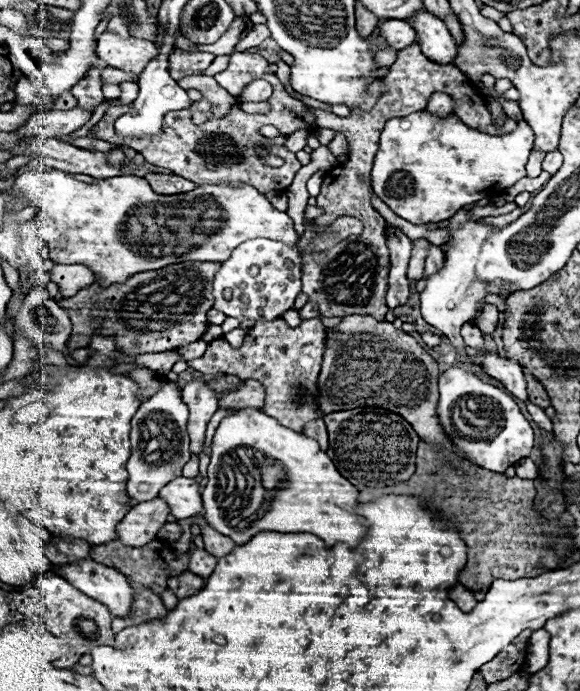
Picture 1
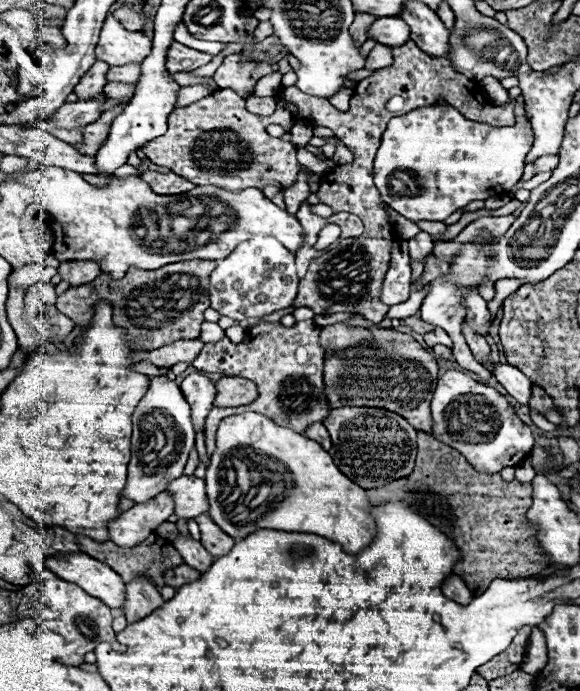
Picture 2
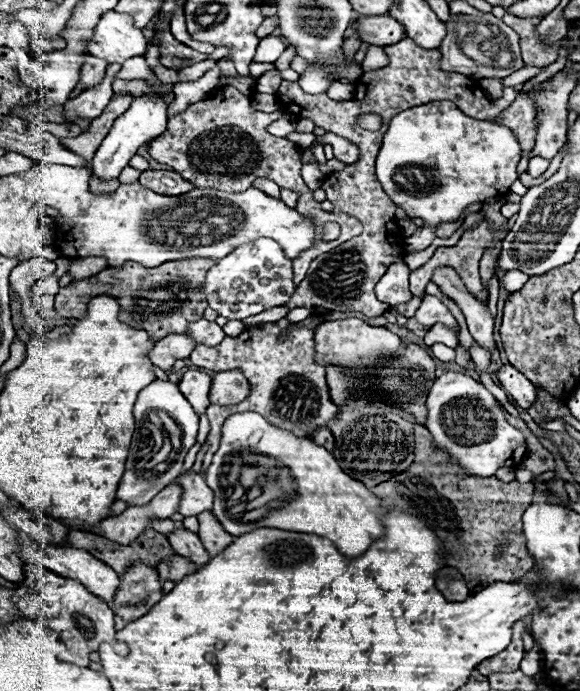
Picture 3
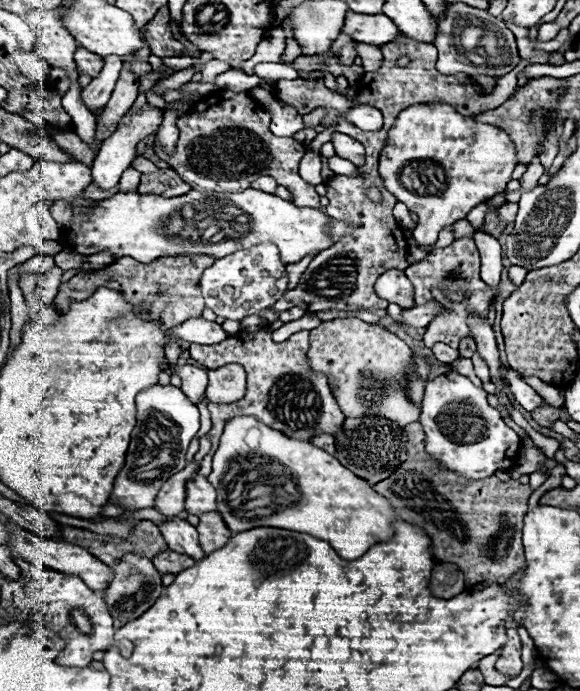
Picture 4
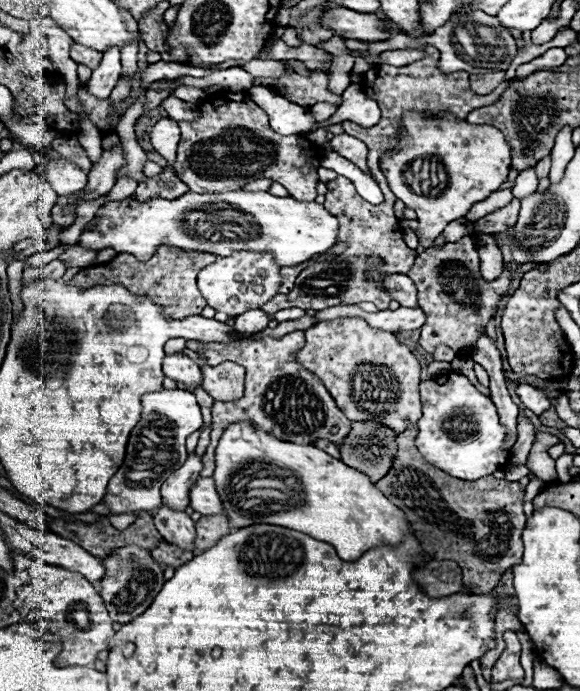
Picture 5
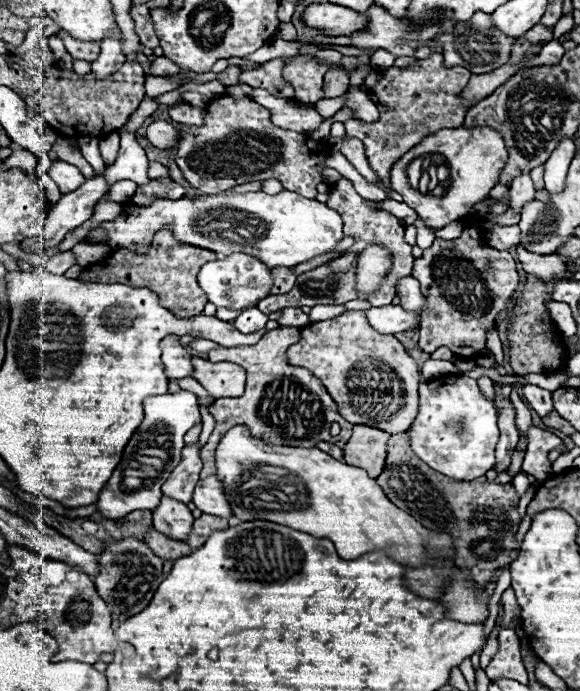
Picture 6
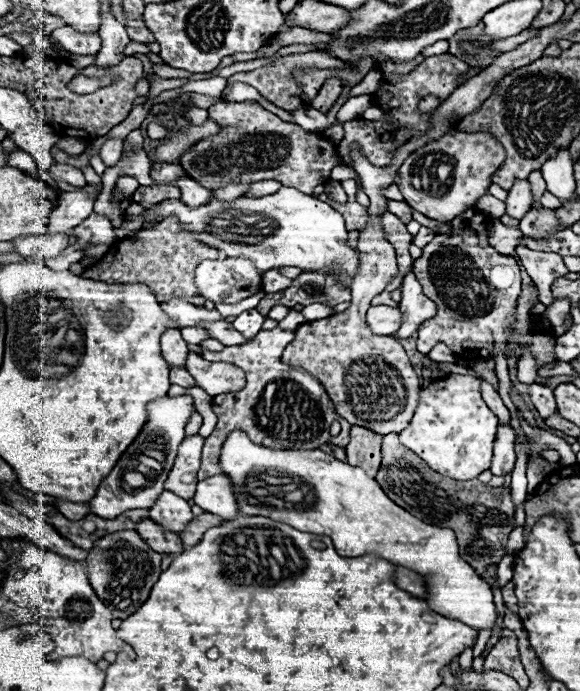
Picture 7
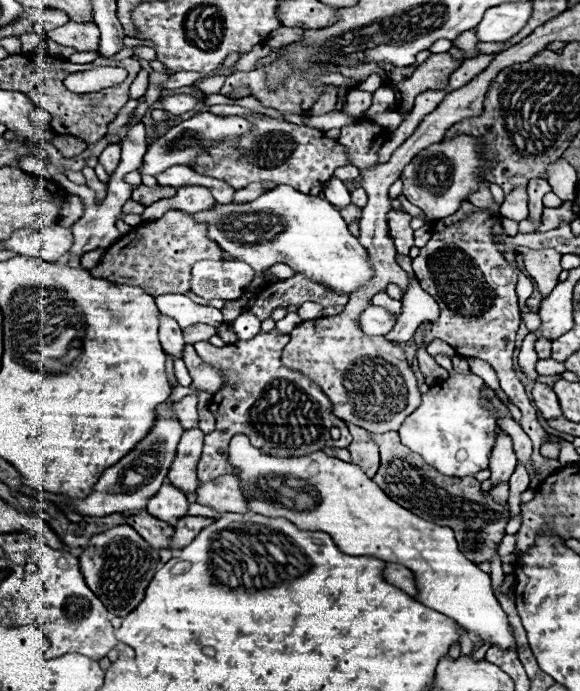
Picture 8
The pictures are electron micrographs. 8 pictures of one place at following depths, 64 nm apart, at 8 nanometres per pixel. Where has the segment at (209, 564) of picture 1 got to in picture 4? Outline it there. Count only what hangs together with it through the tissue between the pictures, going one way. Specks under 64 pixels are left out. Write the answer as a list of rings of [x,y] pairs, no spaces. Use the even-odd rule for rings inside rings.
[[[172,516],[164,524],[158,524],[158,528],[160,528],[166,544],[170,546],[170,550],[186,552],[188,556],[194,556],[196,560],[204,558],[204,552],[198,544],[198,532],[188,520]]]

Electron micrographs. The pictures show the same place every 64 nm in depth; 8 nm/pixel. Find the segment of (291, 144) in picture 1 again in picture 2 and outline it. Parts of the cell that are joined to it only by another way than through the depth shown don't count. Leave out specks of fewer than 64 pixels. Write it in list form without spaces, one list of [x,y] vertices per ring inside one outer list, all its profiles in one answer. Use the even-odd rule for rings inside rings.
[[[298,122],[298,124],[294,124],[292,126],[292,130],[290,130],[290,134],[292,134],[292,144],[296,146],[296,148],[304,148],[306,144],[308,144],[308,140],[312,138],[312,124],[308,124],[308,122]]]

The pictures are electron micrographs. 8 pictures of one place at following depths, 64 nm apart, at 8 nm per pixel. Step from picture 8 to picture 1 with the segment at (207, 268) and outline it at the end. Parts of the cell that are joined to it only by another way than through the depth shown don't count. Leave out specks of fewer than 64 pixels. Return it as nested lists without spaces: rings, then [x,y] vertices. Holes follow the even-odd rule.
[[[268,238],[246,240],[238,248],[234,248],[232,256],[220,264],[220,270],[214,276],[214,290],[212,290],[214,308],[238,320],[276,320],[294,306],[294,300],[300,294],[300,286],[302,286],[300,278],[302,278],[300,254],[296,248]]]

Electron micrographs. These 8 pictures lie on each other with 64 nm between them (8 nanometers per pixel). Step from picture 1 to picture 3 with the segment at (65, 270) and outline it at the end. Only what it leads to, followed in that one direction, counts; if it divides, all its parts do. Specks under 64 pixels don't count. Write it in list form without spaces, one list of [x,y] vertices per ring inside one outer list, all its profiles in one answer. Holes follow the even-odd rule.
[[[78,258],[72,262],[68,274],[72,274],[72,280],[82,280],[98,274],[102,268],[106,268],[106,258]]]

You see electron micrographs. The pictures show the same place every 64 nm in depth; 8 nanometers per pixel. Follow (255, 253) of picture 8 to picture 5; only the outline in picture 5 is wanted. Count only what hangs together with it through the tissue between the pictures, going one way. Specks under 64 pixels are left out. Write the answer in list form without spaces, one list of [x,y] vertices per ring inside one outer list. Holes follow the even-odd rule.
[[[234,190],[234,192],[224,192],[224,194],[194,194],[194,192],[188,192],[176,200],[164,200],[164,198],[154,198],[154,200],[148,200],[148,202],[136,202],[134,196],[126,198],[126,200],[120,200],[120,202],[106,202],[98,214],[96,214],[98,222],[96,226],[90,230],[90,232],[82,232],[78,244],[84,246],[84,248],[90,248],[90,250],[102,250],[102,248],[114,248],[116,252],[128,252],[128,254],[134,254],[138,260],[148,260],[156,248],[162,244],[162,242],[168,242],[176,248],[182,248],[182,250],[198,250],[198,252],[210,252],[210,254],[216,254],[216,256],[230,256],[232,250],[252,250],[252,252],[270,252],[274,262],[278,266],[298,266],[306,260],[310,260],[314,254],[322,254],[326,252],[328,248],[332,248],[338,240],[338,218],[332,216],[330,212],[326,212],[326,208],[318,202],[300,202],[300,200],[294,200],[292,196],[272,196],[268,192],[246,192],[246,190]]]

